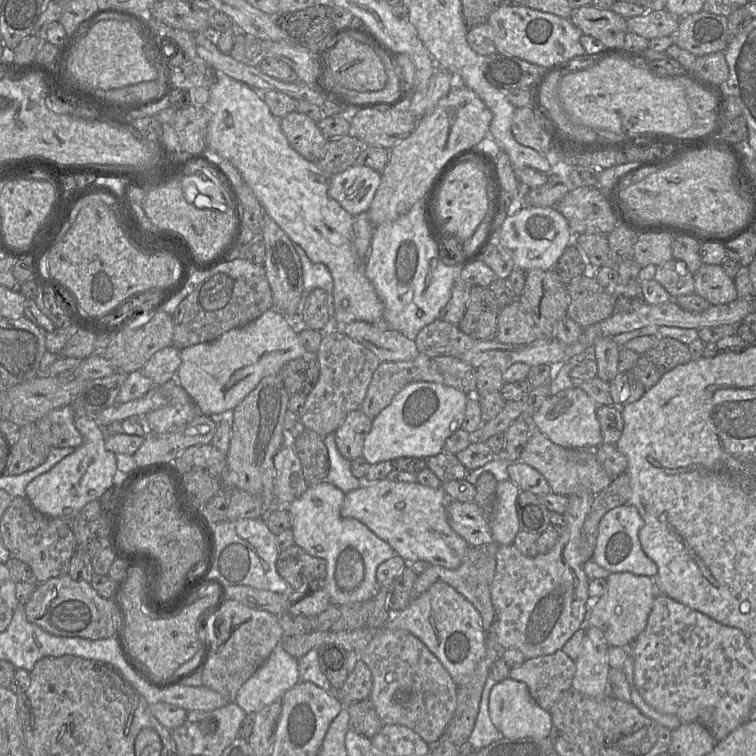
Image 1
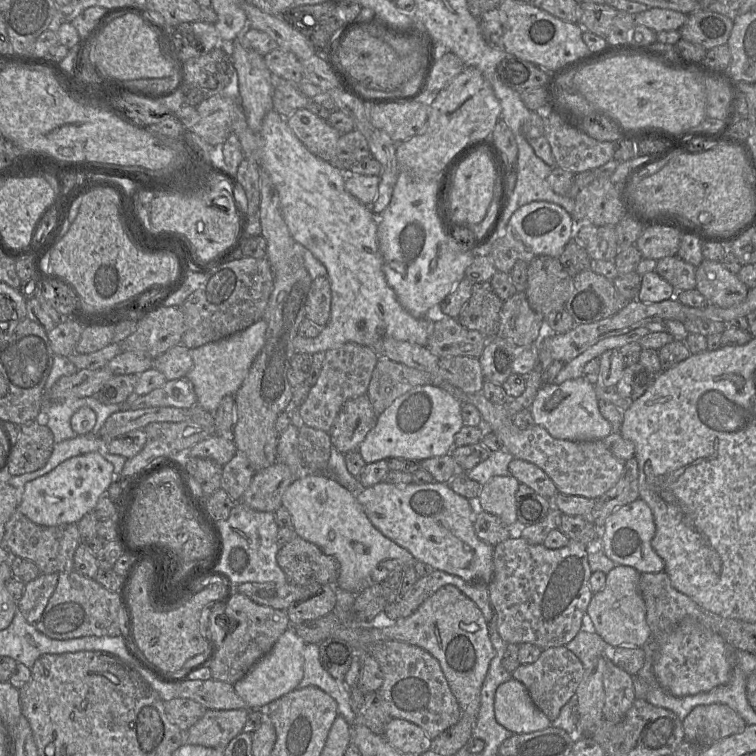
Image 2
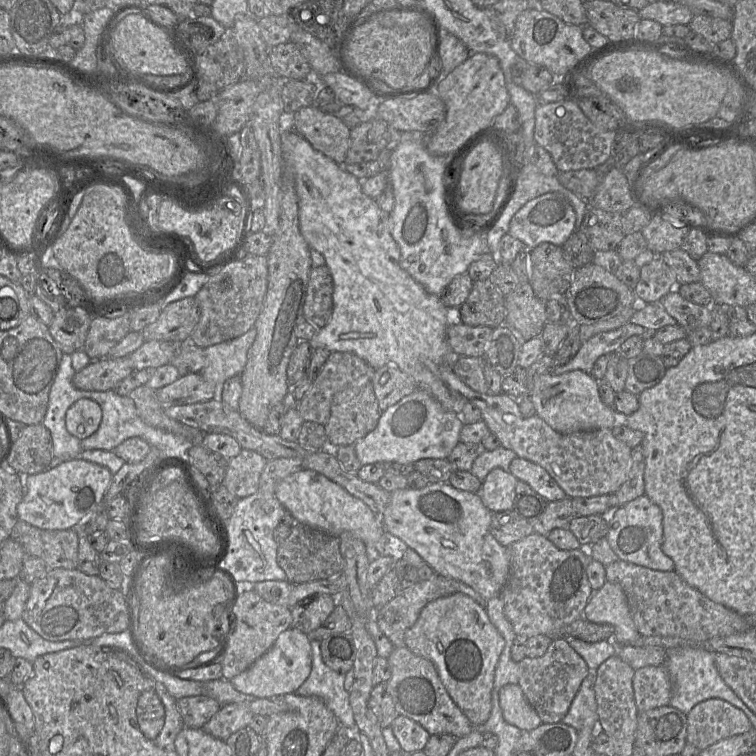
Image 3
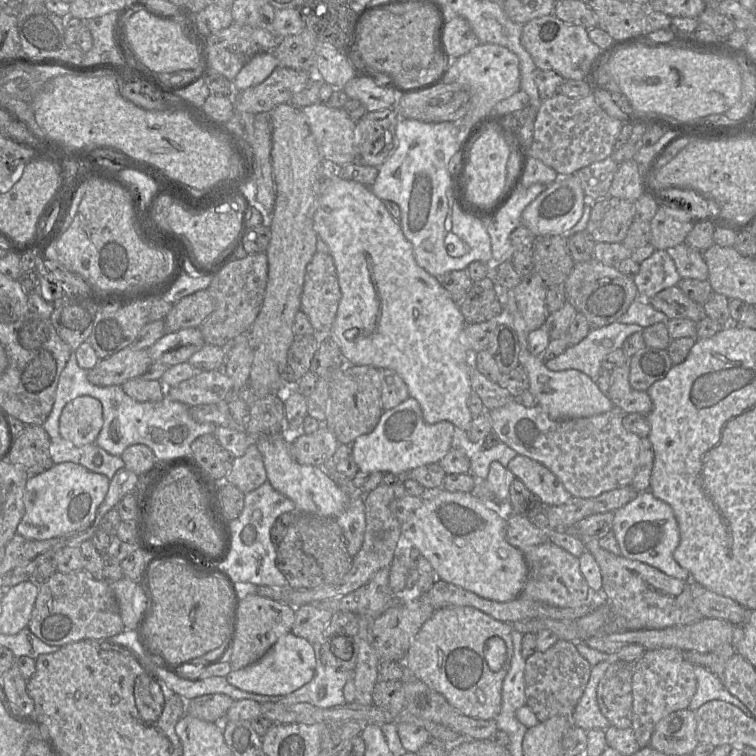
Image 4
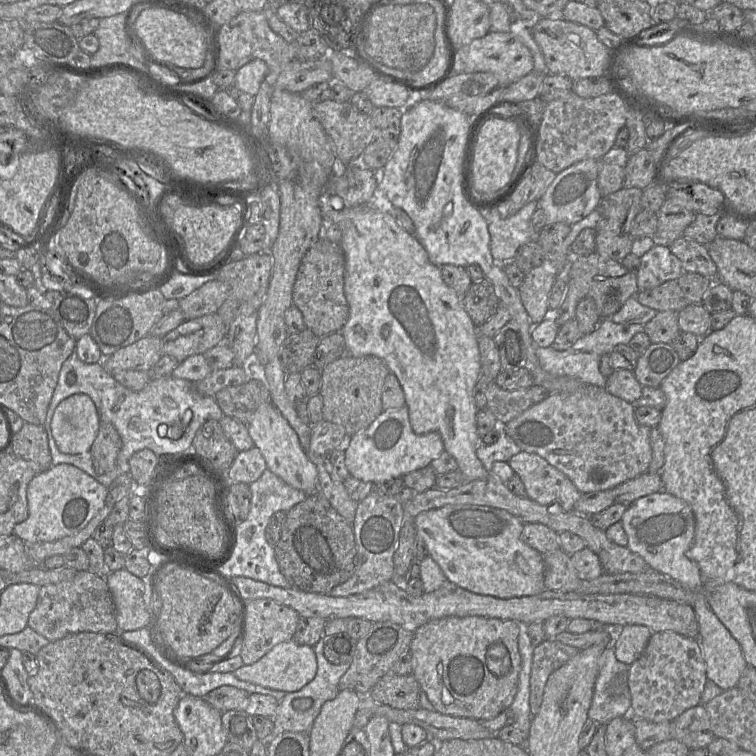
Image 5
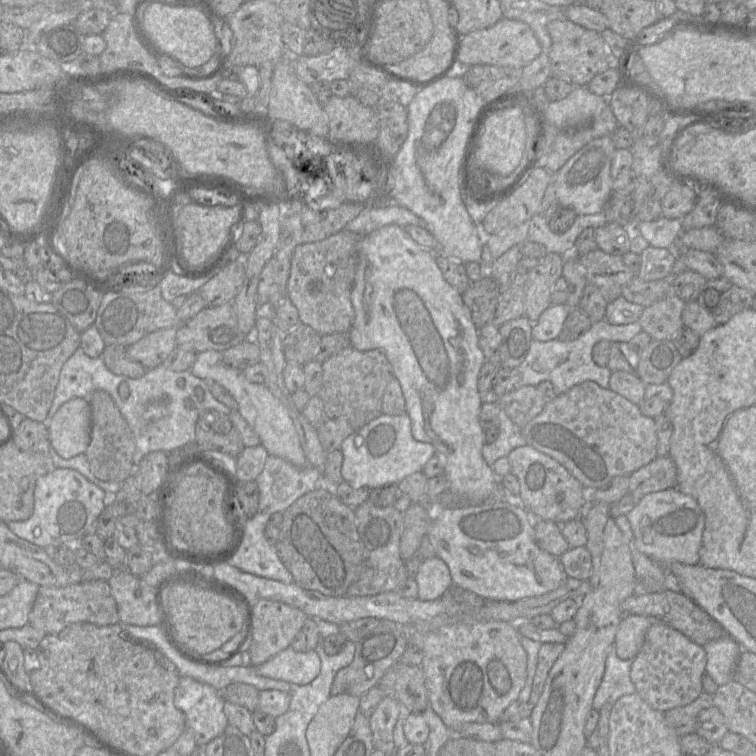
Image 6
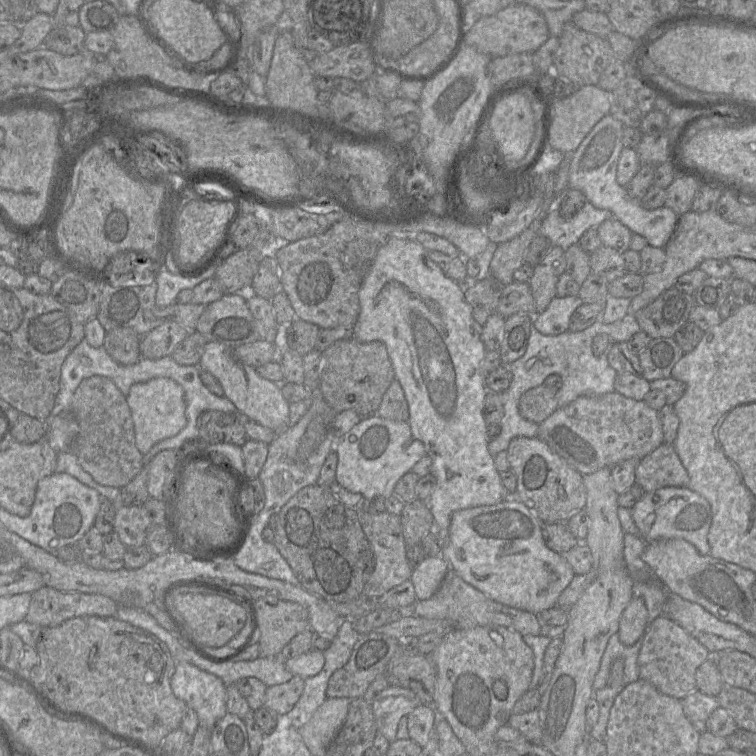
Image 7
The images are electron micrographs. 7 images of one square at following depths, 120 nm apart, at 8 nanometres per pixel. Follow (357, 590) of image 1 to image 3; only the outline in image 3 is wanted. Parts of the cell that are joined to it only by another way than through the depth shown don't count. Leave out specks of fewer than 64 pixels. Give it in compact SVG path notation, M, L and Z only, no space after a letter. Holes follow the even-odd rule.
M302 469L285 477L277 484L274 495L285 509L291 512L296 522L333 536L339 537L343 532L350 532L360 538L369 551L370 562L373 558L390 555L394 556L396 561L404 559L415 568L426 564L416 551L385 530L380 516L368 505L316 471Z

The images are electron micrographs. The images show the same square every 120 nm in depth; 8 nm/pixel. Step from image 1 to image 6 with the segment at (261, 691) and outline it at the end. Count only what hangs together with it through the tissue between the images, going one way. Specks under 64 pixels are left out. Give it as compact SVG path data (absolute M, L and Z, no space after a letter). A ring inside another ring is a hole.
M288 647L255 667L258 675L306 685L320 673L321 661L315 650L298 652Z

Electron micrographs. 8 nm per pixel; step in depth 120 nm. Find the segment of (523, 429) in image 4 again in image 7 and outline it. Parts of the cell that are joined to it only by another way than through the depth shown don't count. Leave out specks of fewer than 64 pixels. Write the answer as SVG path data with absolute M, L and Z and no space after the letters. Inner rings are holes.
M618 392L602 396L580 396L567 406L558 408L538 425L537 437L583 476L605 467L612 468L628 459L641 460L664 441L658 411L649 407L644 400L636 401Z

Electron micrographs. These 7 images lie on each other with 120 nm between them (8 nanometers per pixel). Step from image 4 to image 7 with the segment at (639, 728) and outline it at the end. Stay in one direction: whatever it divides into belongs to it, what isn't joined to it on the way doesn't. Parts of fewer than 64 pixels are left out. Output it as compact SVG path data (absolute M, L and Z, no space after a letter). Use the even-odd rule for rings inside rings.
M666 615L654 619L643 636L643 644L638 656L639 677L654 685L661 693L683 700L697 690L696 670L711 656L710 652L685 629Z

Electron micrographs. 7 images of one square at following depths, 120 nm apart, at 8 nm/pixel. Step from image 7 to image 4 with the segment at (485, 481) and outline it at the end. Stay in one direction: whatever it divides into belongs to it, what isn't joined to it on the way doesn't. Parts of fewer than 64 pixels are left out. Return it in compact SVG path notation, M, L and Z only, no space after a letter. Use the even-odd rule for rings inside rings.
M324 162L322 178L319 179L318 183L318 198L314 213L314 229L319 238L322 239L329 248L329 253L331 254L336 267L338 284L341 291L341 299L336 317L329 334L332 335L339 344L342 358L346 363L369 365L377 369L394 370L406 383L409 396L416 399L419 403L426 423L435 424L441 421L449 421L456 428L467 432L473 420L468 408L468 399L472 393L469 355L474 352L466 350L460 341L460 335L466 326L466 321L459 309L459 304L451 298L449 292L436 277L432 276L418 265L412 244L406 239L399 221L396 221L385 207L384 201L379 199L371 191L371 187L366 187L353 180L343 179L335 173L335 169L336 168L329 166Z

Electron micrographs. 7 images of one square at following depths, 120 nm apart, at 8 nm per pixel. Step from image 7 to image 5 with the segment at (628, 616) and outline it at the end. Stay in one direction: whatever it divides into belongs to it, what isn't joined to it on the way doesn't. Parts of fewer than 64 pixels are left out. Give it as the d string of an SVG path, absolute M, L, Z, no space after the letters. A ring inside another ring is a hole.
M626 625L619 628L610 628L615 638L610 646L614 647L617 660L631 665L645 650L653 632L644 625Z

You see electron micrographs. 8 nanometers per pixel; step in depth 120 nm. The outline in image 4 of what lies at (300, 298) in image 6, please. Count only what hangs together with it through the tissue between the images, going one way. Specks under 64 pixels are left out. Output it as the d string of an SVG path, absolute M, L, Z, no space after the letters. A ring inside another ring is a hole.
M316 252L306 267L301 295L301 310L308 316L318 335L329 334L336 317L341 291L333 258L330 253Z

